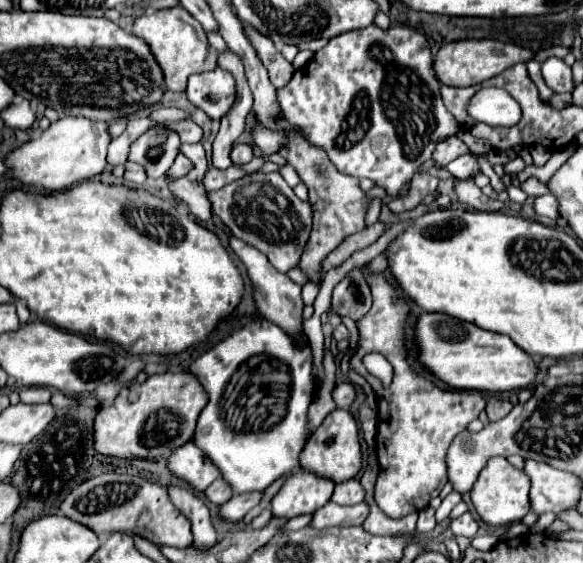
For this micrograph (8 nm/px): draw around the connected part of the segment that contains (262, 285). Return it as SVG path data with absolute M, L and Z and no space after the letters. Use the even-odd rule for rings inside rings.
M231 235L231 239L229 239L229 247L233 249L233 253L239 257L239 261L241 261L241 263L245 265L245 269L247 269L247 277L251 279L253 299L255 299L257 311L259 311L265 319L269 319L269 321L277 323L279 327L283 327L289 335L299 337L301 331L303 331L303 329L301 329L301 321L303 321L303 317L301 317L301 311L303 311L301 287L299 287L297 283L293 283L287 275L275 271L273 265L269 263L269 259L267 259L259 249L253 249L251 245L243 243L241 239L237 239L237 237L233 237L233 235Z

